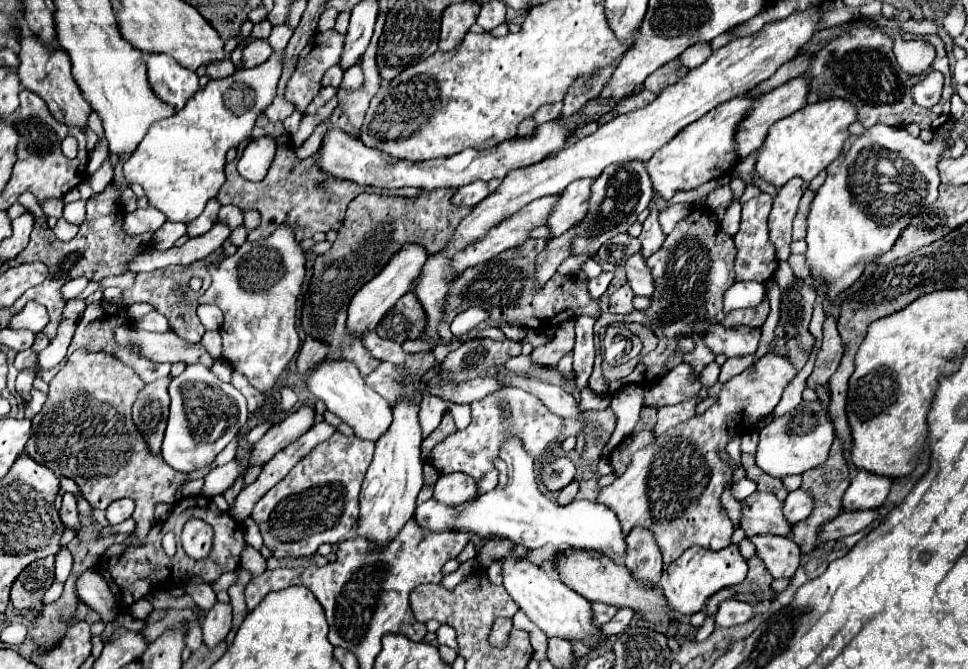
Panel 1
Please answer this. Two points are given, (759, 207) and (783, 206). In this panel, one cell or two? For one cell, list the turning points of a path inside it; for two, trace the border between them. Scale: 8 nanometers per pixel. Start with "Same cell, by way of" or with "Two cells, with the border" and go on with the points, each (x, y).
Two cells, with the border (774, 197), (774, 203), (770, 215), (768, 216), (768, 228), (770, 242), (772, 242), (772, 244), (774, 245), (776, 251), (776, 258), (779, 261)

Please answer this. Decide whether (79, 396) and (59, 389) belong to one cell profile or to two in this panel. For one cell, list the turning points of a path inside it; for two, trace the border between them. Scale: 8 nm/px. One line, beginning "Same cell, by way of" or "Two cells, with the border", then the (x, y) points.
Same cell, by way of (69, 393)

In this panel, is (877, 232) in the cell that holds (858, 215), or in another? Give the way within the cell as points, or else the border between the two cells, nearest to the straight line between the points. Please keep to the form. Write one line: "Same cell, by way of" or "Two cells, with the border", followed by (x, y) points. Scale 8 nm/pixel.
Same cell, by way of (864, 228)

